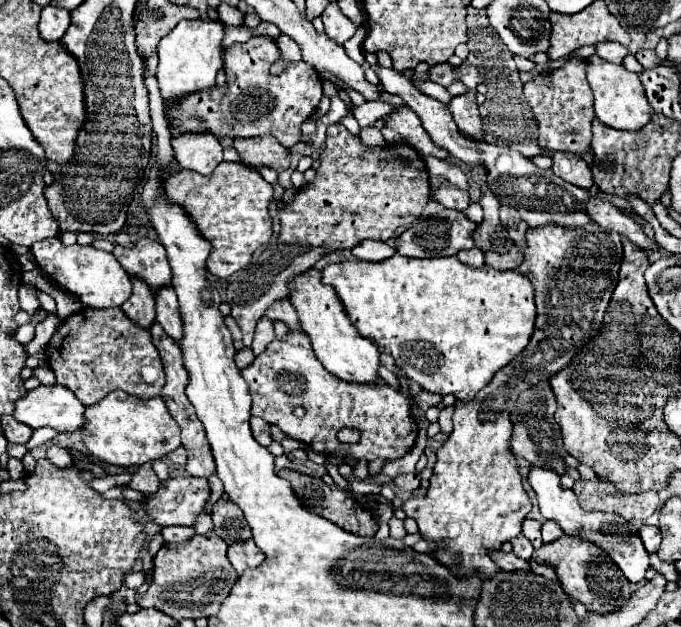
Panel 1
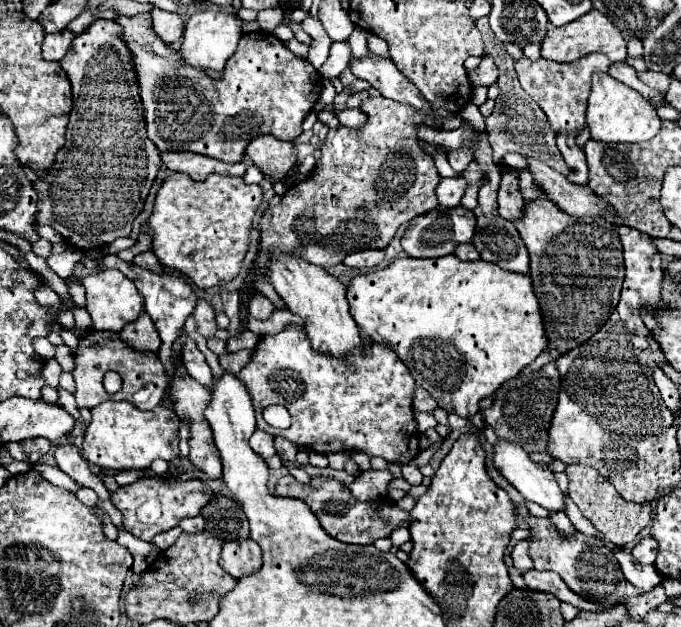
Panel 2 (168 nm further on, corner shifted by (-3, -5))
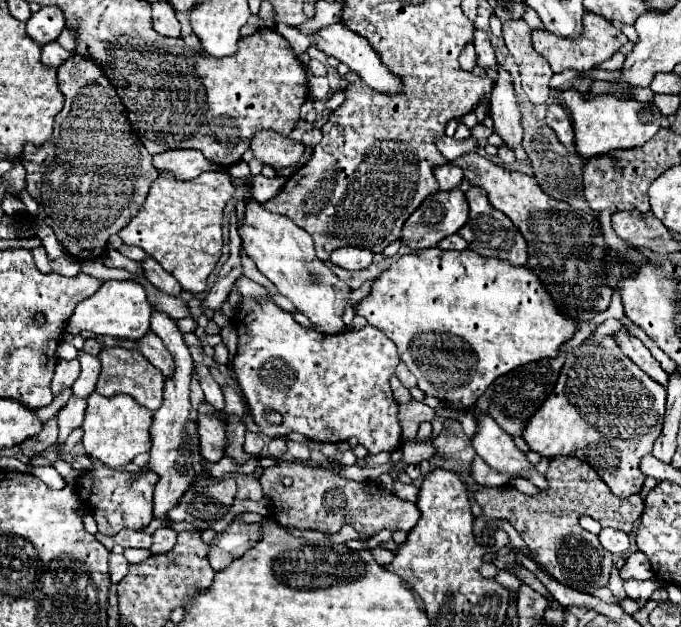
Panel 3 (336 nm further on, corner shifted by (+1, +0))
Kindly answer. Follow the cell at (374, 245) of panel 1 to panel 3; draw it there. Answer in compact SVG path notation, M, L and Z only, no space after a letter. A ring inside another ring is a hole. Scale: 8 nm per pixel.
M337 248L329 260L345 270L363 270L373 262L373 254L363 248Z

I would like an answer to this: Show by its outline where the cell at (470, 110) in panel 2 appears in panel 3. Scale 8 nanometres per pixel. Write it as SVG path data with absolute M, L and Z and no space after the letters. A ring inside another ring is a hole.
M441 136L441 140L437 138L437 148L439 152L447 158L447 160L455 160L457 156L465 154L465 152L477 152L477 142L473 138L467 140L455 140L449 136Z

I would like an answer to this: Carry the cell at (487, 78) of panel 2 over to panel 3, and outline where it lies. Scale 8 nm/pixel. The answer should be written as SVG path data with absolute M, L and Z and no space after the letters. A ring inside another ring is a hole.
M475 30L475 38L473 38L475 50L477 50L477 64L483 68L495 68L497 60L495 60L495 50L489 42L489 36L483 30Z

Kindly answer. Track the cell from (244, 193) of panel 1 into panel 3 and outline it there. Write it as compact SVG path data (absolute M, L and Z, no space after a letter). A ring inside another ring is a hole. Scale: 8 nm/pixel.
M161 172L151 184L137 216L119 232L123 244L139 246L147 256L157 260L163 270L173 274L181 288L199 294L207 286L207 278L215 268L221 246L221 218L225 202L231 200L235 188L227 172L203 172L195 180L179 182L169 172Z

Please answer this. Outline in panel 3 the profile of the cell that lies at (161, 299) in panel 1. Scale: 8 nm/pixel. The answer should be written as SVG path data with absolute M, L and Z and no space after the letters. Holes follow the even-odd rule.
M195 366L195 370L197 370L197 376L199 376L201 386L203 386L203 392L205 392L205 400L209 400L215 410L223 410L223 406L225 406L223 390L221 390L221 386L213 380L209 368L205 368L205 366Z

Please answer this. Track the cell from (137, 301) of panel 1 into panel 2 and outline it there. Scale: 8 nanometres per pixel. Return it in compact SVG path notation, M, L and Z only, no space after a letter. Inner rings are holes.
M143 311L135 321L127 323L121 331L121 337L133 347L133 349L141 349L141 351L159 351L161 345L161 337L157 333L157 329L153 327L151 317Z

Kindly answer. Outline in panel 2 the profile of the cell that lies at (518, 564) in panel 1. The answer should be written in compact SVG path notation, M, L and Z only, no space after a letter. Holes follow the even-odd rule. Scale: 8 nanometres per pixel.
M529 569L529 571L523 571L523 579L525 579L525 583L527 583L529 589L539 589L539 591L553 593L561 601L571 603L577 609L591 609L591 611L595 609L595 611L599 611L599 607L595 603L589 603L587 599L581 599L581 595L575 595L563 583L563 579L557 573L553 573L553 571L535 571L535 569Z

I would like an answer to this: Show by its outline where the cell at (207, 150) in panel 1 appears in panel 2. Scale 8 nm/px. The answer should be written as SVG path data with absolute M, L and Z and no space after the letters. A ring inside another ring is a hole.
M167 151L161 153L163 165L171 171L185 173L195 181L205 181L207 175L211 173L221 173L221 175L243 175L245 173L245 163L225 163L217 161L207 155L199 153L185 153L185 151Z

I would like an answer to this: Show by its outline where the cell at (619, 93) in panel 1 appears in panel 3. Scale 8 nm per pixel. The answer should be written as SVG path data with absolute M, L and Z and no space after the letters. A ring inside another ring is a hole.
M567 92L559 94L559 104L571 112L573 130L575 130L575 148L581 158L597 158L609 154L611 150L631 150L643 146L651 140L661 128L661 114L657 108L653 112L645 112L651 104L639 100L619 100L611 94L599 94L593 102L581 102L581 98L567 98Z

